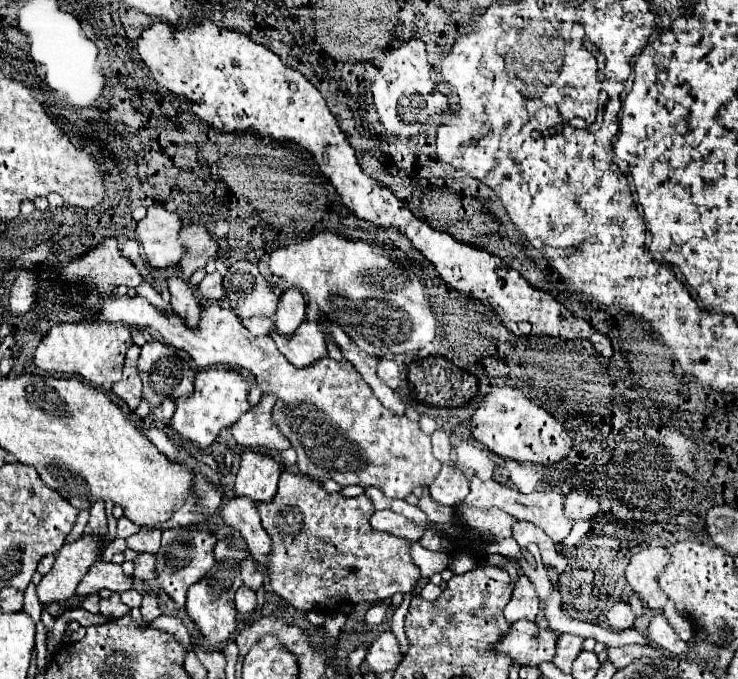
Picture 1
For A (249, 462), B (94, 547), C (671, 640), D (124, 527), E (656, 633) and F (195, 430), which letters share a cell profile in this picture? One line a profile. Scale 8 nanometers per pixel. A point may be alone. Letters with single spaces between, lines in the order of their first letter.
A
B
C E
D
F

